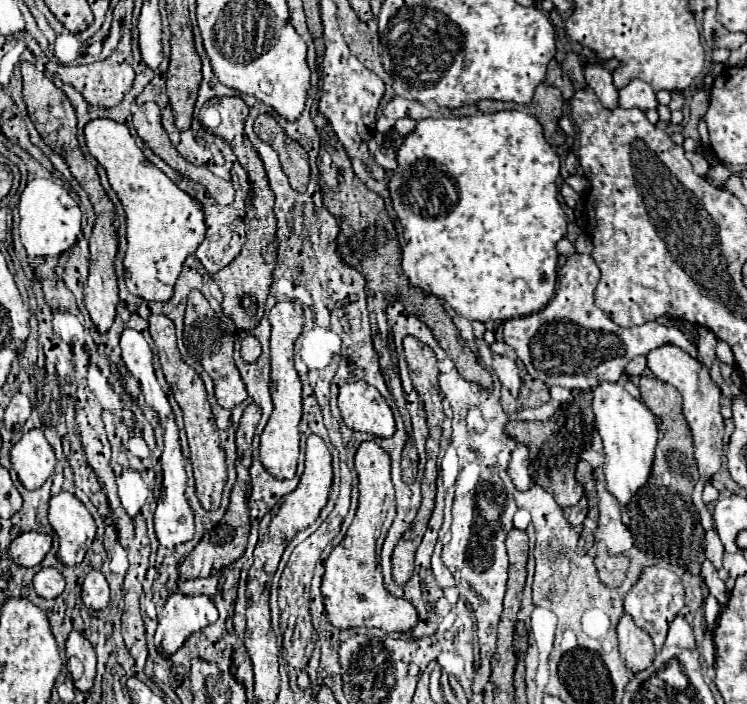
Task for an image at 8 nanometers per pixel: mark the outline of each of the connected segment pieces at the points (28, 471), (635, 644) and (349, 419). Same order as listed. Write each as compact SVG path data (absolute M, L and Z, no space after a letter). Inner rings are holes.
M42 430L26 432L20 438L20 442L14 444L10 458L12 458L12 468L16 470L18 480L26 490L40 488L54 472L56 464L54 450L46 442Z
M624 614L622 620L618 622L616 636L618 636L620 658L634 674L646 670L652 664L656 652L654 652L650 634L644 632L642 628L638 628L630 614Z
M348 382L338 392L338 408L344 424L356 432L390 438L396 432L390 406L380 392L366 382Z

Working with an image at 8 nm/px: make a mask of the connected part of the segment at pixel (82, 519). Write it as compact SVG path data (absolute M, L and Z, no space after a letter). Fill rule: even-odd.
M60 492L50 498L48 522L60 542L56 558L64 566L80 564L96 536L96 524L86 506L74 494Z

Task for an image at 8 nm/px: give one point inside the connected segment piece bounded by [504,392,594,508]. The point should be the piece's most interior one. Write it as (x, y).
(554, 446)

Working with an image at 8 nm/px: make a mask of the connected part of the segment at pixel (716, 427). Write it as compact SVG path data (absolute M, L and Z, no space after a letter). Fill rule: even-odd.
M664 344L660 348L654 348L654 352L646 354L646 360L648 360L650 372L658 380L662 380L666 384L672 384L684 398L684 416L686 416L686 420L690 424L690 430L692 430L694 456L696 456L698 472L700 472L700 484L694 486L692 500L694 500L694 506L700 514L704 530L710 530L710 528L714 528L714 520L712 520L712 514L708 512L706 504L702 502L702 488L704 488L704 482L708 482L712 478L712 474L716 474L720 470L722 436L724 436L724 418L720 414L720 396L722 396L720 388L712 382L710 372L702 362L694 360L688 352L682 352L682 348L678 348L674 344Z

